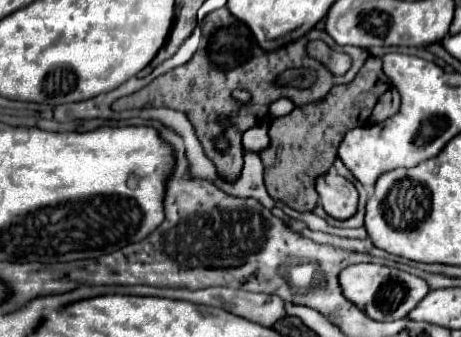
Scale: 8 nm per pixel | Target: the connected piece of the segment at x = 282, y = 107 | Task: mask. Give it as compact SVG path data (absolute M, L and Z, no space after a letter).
M278 99L270 105L268 117L270 117L270 119L278 119L278 117L284 117L284 115L288 115L292 109L294 109L294 103L292 103L290 99Z

